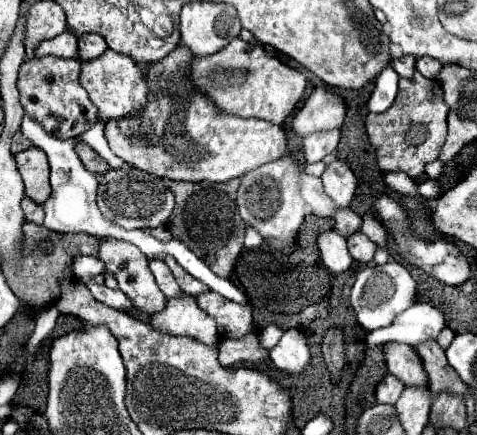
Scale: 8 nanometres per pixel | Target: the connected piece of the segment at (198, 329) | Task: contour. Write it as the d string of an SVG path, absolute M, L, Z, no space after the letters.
M182 295L180 299L168 299L164 311L152 315L152 327L172 335L188 335L196 341L218 347L216 323L210 315L206 315L194 297Z

